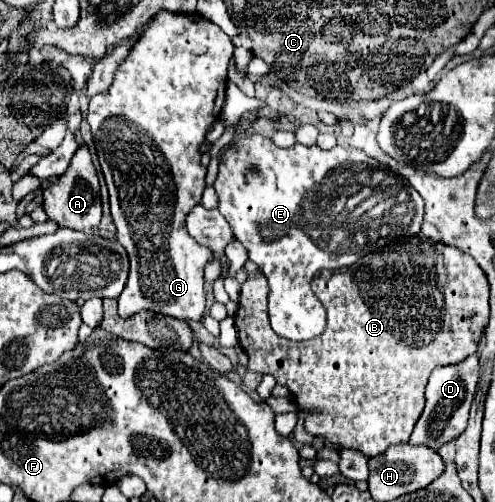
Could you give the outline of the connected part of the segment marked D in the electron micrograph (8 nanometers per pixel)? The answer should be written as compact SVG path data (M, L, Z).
M467 357L465 361L457 363L457 365L447 365L447 367L437 367L431 377L429 377L429 385L427 385L427 403L425 409L413 429L411 435L411 445L425 445L433 451L437 451L439 447L451 443L453 439L457 439L459 435L465 433L467 429L467 419L469 419L469 407L475 395L475 387L479 381L479 361L477 357Z

